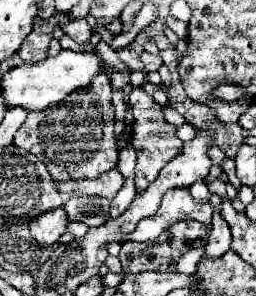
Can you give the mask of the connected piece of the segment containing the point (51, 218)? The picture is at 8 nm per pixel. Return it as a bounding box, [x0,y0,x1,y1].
[30,207,68,245]

